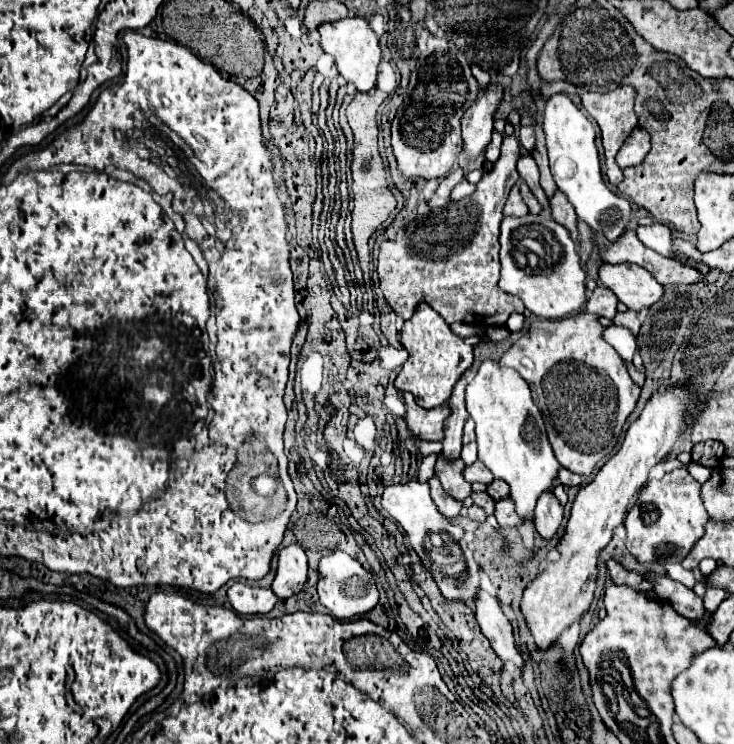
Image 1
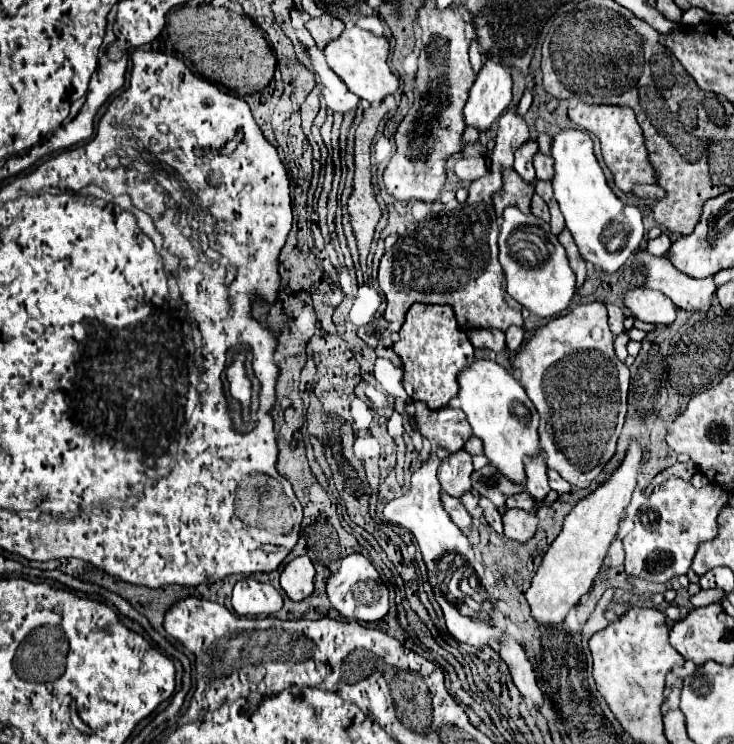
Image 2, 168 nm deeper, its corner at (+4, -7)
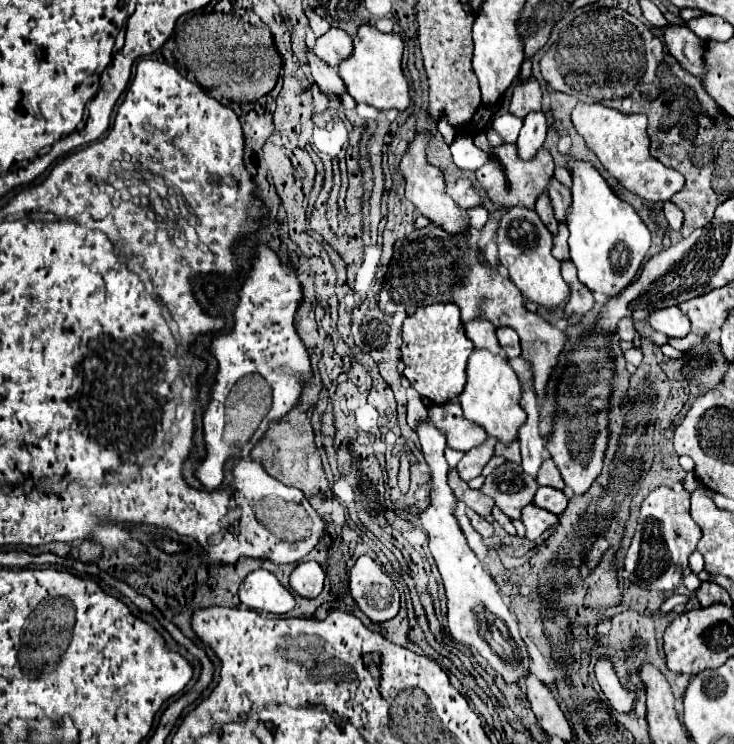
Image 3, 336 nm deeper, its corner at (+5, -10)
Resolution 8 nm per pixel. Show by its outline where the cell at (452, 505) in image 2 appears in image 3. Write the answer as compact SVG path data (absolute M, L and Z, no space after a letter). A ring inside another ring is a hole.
M467 510L467 516L471 518L471 524L473 524L473 528L483 536L483 538L489 538L489 536L493 536L495 534L495 530L493 530L493 526L491 526L491 522L487 522L483 516L479 516L477 512L473 512L473 510Z

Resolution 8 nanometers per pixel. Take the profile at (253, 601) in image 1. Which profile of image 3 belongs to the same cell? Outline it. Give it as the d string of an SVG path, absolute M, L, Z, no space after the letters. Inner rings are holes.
M255 570L251 572L241 588L239 588L241 602L257 612L271 612L271 614L287 614L295 608L295 596L289 588L285 588L277 576L269 570Z

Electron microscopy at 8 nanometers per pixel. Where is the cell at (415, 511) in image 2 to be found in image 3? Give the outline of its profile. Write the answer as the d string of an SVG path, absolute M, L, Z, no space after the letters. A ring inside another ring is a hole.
M419 420L417 426L415 426L415 432L419 436L419 442L421 442L421 450L423 450L423 456L427 460L427 464L431 466L433 470L433 476L431 476L431 506L427 510L423 510L419 514L419 520L423 524L423 528L429 532L429 548L433 552L433 558L437 562L437 568L441 572L441 578L443 578L443 584L445 584L445 592L447 592L447 620L449 620L449 632L453 636L453 640L461 642L461 644L469 644L473 648L477 648L477 652L489 662L489 666L493 666L493 670L497 670L505 682L509 684L521 684L521 678L525 676L521 668L513 668L509 664L505 664L493 650L491 646L483 640L483 636L479 634L479 628L481 628L481 622L477 618L477 614L481 612L489 612L493 614L495 618L501 618L507 628L511 630L511 636L513 640L519 644L519 650L521 650L521 656L523 656L523 662L527 662L527 646L525 642L521 640L521 634L519 634L519 626L517 626L517 620L513 618L509 606L505 604L505 600L501 598L501 592L491 576L491 572L477 560L475 552L469 548L463 532L457 528L457 518L455 518L455 496L453 496L453 490L449 488L447 484L447 472L449 472L449 464L445 460L445 448L447 448L447 440L445 440L445 434L439 432L439 428L435 428L433 424L429 424L429 420Z

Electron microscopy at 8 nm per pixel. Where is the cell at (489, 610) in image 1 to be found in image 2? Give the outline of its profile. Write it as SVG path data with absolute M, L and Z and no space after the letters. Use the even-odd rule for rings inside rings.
M506 633L506 635L502 635L498 639L498 647L500 647L498 655L508 665L512 681L518 687L518 691L524 697L528 697L536 707L540 707L544 703L544 697L542 697L540 687L536 687L534 669L532 669L532 665L528 661L524 649L520 647L520 643L516 639L512 639L510 633Z

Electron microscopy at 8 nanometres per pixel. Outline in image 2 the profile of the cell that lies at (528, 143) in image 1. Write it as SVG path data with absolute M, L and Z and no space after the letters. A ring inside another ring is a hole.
M538 151L534 155L534 169L538 179L552 179L552 157Z

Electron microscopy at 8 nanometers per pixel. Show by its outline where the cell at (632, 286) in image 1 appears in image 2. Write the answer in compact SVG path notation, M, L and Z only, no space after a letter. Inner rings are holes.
M632 285L624 295L624 305L630 309L634 319L646 321L646 323L672 323L676 319L676 305L658 291L652 291L648 287Z

